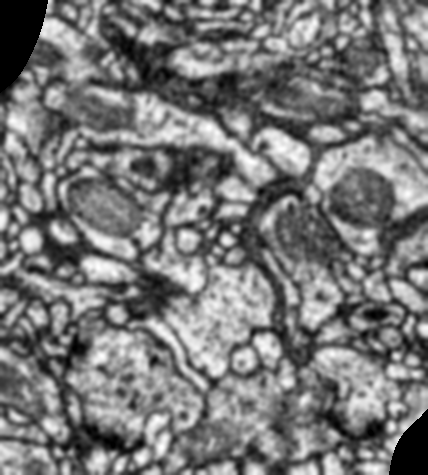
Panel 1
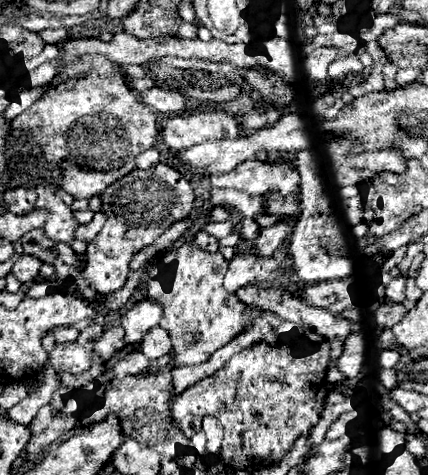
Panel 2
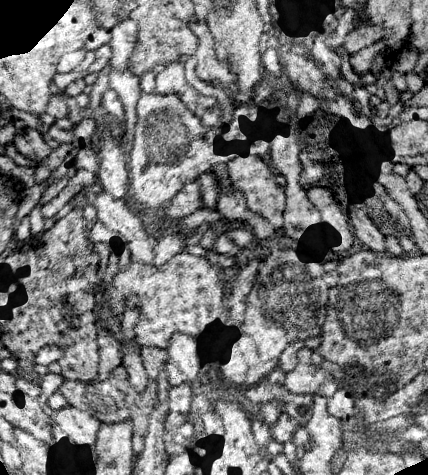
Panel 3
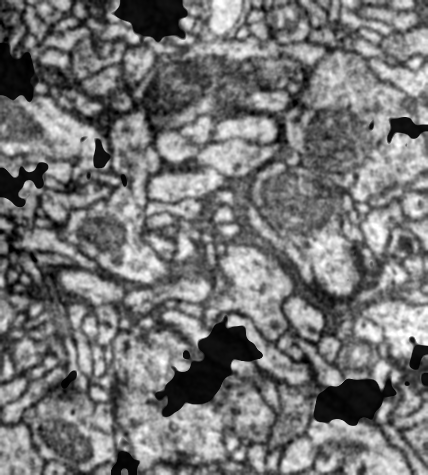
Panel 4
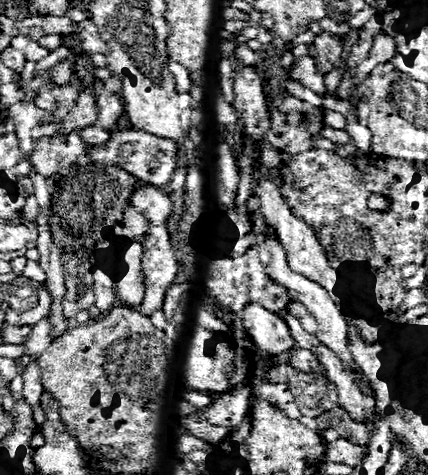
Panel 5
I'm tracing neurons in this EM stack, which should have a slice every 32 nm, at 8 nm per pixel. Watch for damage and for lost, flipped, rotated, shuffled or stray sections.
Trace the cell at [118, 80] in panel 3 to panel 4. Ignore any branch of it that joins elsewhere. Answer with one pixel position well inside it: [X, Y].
[32, 241]

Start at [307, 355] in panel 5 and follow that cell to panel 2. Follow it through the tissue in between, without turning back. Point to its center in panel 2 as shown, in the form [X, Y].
[112, 341]

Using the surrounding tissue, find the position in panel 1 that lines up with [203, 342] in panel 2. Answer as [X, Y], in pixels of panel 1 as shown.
[201, 345]

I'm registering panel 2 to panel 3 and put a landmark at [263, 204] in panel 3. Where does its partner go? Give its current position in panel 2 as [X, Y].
[247, 184]

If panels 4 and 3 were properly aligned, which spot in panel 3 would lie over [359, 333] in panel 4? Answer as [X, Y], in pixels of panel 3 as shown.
[206, 418]

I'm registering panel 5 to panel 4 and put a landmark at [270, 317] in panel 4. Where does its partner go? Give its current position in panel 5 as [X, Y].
[266, 292]

